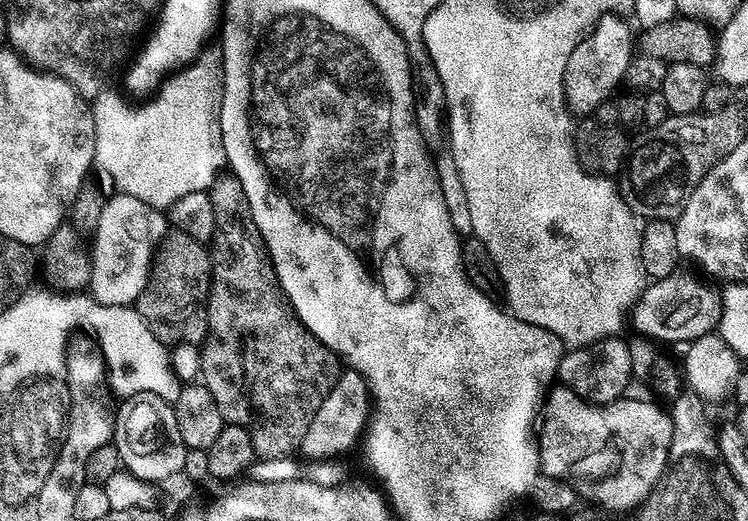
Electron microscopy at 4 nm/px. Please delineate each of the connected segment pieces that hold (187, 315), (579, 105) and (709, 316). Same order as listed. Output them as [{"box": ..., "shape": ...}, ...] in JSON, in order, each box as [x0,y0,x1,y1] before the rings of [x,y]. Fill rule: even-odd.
[{"box":[138,231,212,324],"shape":[[[169,231],[161,240],[152,258],[152,271],[148,273],[148,285],[142,290],[138,311],[145,320],[160,324],[184,324],[195,316],[203,317],[208,307],[208,289],[212,287],[212,257],[203,243],[190,238],[184,232]]]},{"box":[564,13,634,117],"shape":[[[613,13],[601,17],[592,32],[572,52],[564,76],[565,104],[571,115],[579,117],[595,113],[601,102],[609,99],[611,91],[623,81],[625,70],[634,55],[634,38],[620,19]]]},{"box":[632,268,723,344],"shape":[[[677,268],[666,278],[658,280],[654,287],[654,292],[643,293],[632,314],[646,333],[666,342],[686,344],[711,333],[719,325],[723,297],[696,278],[694,273]]]}]

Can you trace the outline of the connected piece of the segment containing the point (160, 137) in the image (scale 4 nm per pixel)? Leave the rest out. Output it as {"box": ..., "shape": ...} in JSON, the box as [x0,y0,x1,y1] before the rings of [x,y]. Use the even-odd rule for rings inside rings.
{"box":[91,64,225,210],"shape":[[[192,64],[172,76],[149,104],[135,108],[116,92],[105,90],[91,101],[96,131],[96,159],[104,164],[117,189],[167,210],[182,194],[208,192],[225,167],[220,144],[221,65]]]}

